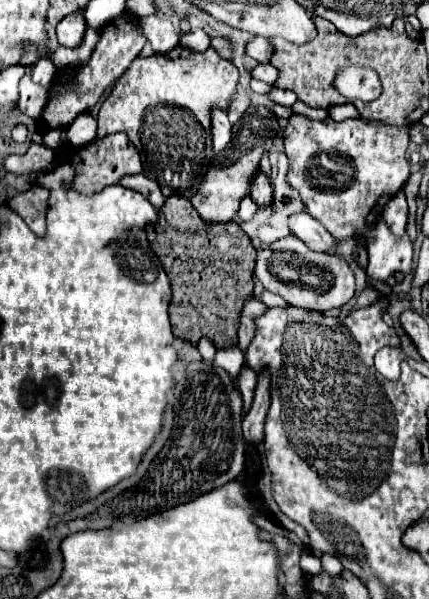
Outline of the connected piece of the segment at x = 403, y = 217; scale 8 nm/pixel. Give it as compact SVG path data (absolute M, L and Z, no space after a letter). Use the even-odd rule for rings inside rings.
M397 192L397 196L393 196L393 200L385 206L385 212L383 212L383 220L387 222L389 230L397 238L401 238L405 234L407 216L409 216L409 208L407 208L407 200L405 200L405 192Z

